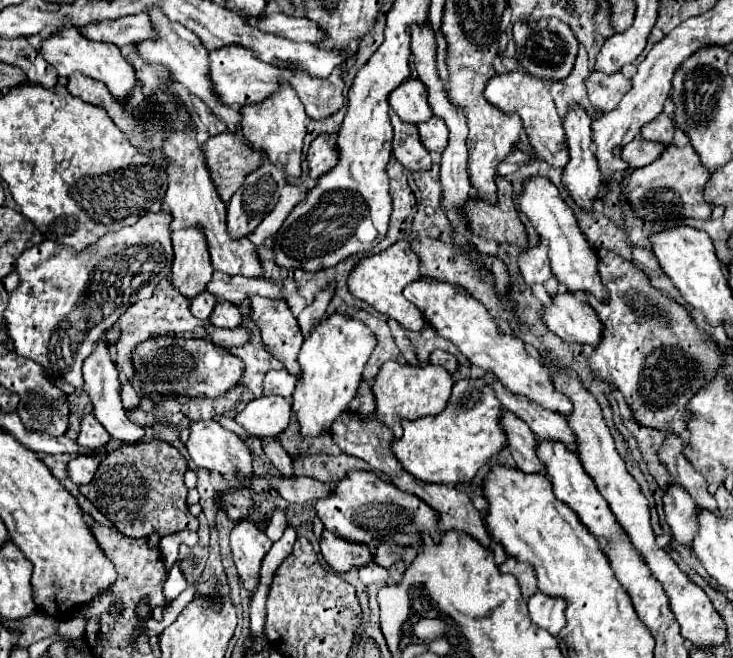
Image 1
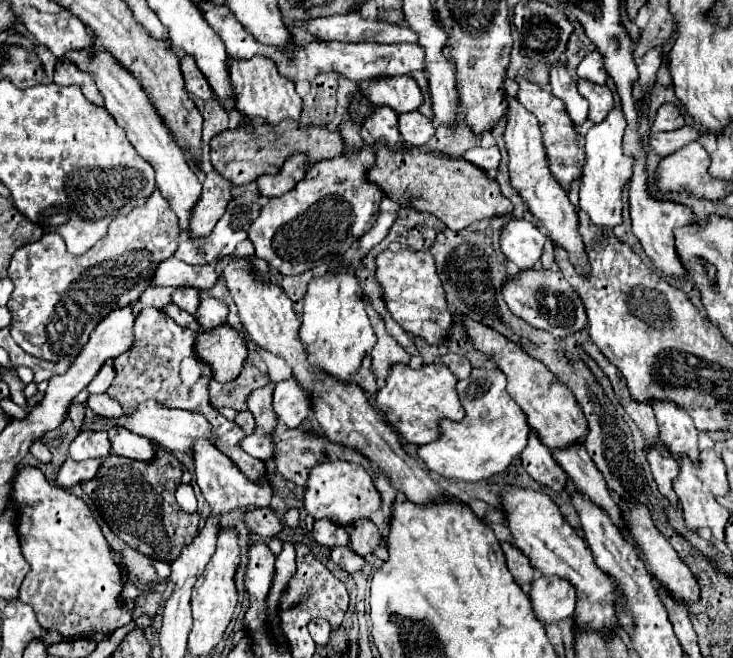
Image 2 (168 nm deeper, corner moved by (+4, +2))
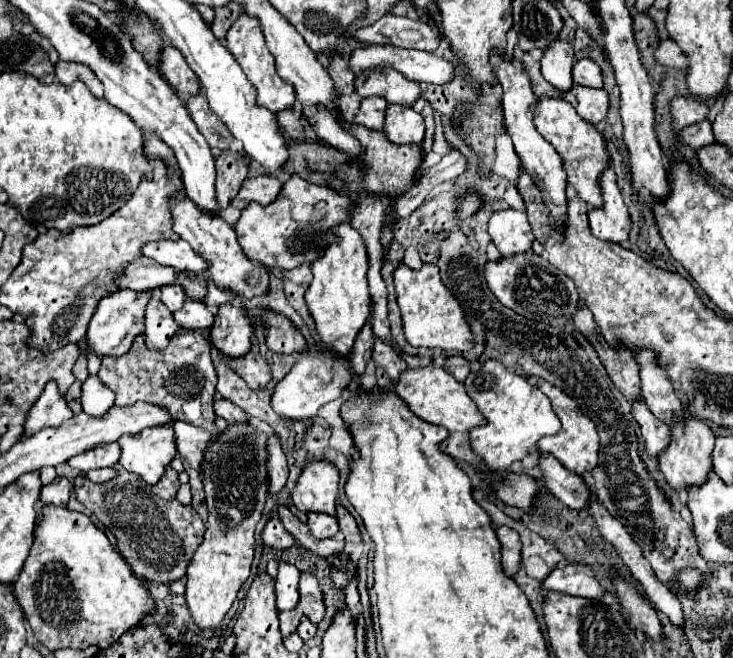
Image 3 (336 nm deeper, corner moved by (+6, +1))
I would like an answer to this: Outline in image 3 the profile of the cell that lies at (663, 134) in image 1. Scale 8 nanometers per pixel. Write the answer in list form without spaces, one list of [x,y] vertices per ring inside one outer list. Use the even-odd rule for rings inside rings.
[[[674,97],[670,101],[670,117],[672,117],[672,127],[674,131],[680,131],[688,125],[704,121],[708,115],[708,105],[692,99],[692,97]]]

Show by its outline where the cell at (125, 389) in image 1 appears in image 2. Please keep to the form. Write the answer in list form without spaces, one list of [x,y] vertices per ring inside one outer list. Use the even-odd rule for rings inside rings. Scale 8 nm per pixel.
[[[105,364],[86,387],[89,394],[101,394],[107,392],[113,379],[115,377],[115,370],[112,366]]]

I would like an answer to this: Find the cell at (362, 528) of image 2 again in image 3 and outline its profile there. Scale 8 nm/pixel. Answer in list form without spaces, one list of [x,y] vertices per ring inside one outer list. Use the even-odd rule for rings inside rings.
[[[338,503],[338,523],[340,523],[340,531],[344,533],[344,537],[346,537],[346,541],[350,541],[350,543],[362,543],[362,533],[360,533],[360,529],[358,529],[358,523],[356,523],[356,519],[346,511],[346,507],[342,507],[340,503]]]

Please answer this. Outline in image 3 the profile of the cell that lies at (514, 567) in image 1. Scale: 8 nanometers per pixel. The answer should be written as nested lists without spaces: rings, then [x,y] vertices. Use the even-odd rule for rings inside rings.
[[[498,527],[496,529],[496,535],[502,543],[502,567],[504,567],[504,573],[508,577],[514,577],[520,569],[520,549],[522,549],[522,543],[520,543],[520,535],[510,529],[510,527]]]

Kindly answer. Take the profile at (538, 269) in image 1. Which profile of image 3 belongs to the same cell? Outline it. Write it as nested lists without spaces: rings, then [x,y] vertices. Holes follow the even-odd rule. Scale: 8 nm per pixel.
[[[496,211],[488,221],[488,233],[492,237],[492,243],[504,257],[512,257],[514,253],[526,253],[532,249],[534,235],[526,211]]]

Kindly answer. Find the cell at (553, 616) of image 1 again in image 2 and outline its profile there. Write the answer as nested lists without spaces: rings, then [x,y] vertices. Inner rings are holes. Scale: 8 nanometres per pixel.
[[[540,576],[532,582],[530,590],[532,608],[544,624],[552,624],[574,614],[576,596],[576,588],[560,576]]]

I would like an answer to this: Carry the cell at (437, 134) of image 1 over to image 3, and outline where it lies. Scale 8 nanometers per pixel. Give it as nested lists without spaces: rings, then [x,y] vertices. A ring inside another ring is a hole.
[[[390,105],[386,109],[384,135],[396,145],[420,145],[424,141],[426,125],[418,111],[404,105]]]

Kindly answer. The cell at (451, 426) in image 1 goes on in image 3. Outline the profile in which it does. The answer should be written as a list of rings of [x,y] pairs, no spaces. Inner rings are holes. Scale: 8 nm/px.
[[[488,361],[474,369],[464,381],[468,397],[476,403],[478,411],[486,419],[486,425],[470,429],[470,449],[482,459],[482,467],[490,471],[504,471],[514,461],[528,455],[528,449],[536,445],[538,437],[554,435],[560,429],[560,421],[554,415],[548,397],[536,389],[526,377],[510,373],[502,363]]]

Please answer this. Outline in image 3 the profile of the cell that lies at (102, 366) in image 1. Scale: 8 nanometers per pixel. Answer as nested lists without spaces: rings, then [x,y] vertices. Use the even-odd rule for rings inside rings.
[[[164,427],[144,429],[140,435],[124,435],[118,439],[122,449],[120,465],[126,471],[140,475],[148,485],[156,485],[164,475],[164,467],[176,455],[174,431]]]

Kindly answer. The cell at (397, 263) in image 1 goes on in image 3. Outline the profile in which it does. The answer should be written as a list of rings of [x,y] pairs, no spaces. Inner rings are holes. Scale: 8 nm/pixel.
[[[400,263],[394,271],[394,287],[398,295],[398,307],[402,313],[404,335],[414,347],[438,347],[438,349],[456,349],[468,351],[472,349],[472,333],[466,323],[464,311],[458,301],[448,293],[444,283],[440,281],[438,267],[432,263],[424,263],[422,269],[410,269]]]

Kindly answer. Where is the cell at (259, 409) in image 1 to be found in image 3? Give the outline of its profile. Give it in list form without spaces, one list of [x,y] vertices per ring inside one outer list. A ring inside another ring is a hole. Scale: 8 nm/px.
[[[306,353],[300,355],[290,373],[282,381],[278,381],[270,403],[274,411],[284,419],[290,421],[314,419],[322,405],[342,395],[342,389],[348,385],[348,381],[350,381],[350,371],[346,367],[346,359],[340,357],[334,359],[330,353]]]

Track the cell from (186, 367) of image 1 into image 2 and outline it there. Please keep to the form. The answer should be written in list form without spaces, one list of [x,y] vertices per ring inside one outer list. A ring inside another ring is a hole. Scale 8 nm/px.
[[[222,324],[198,336],[198,356],[212,368],[216,380],[228,382],[234,380],[244,366],[248,356],[246,340],[232,326]]]

